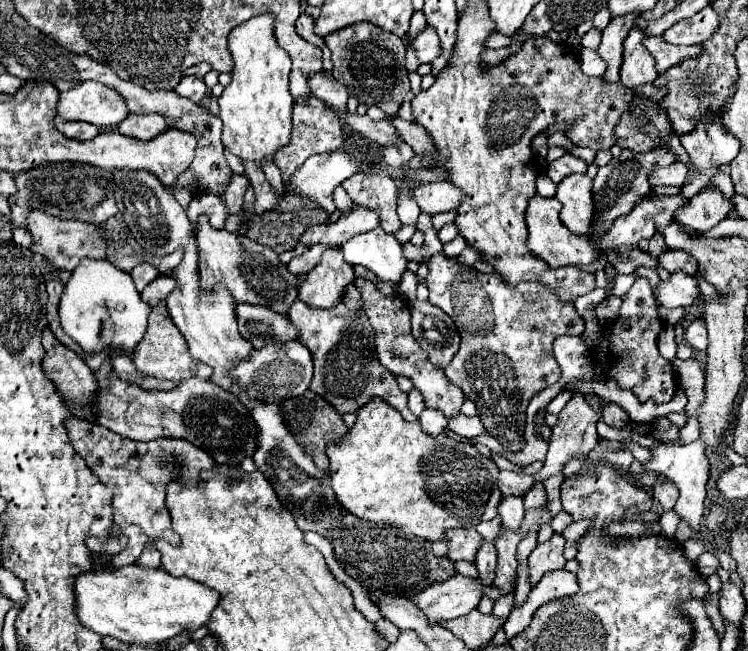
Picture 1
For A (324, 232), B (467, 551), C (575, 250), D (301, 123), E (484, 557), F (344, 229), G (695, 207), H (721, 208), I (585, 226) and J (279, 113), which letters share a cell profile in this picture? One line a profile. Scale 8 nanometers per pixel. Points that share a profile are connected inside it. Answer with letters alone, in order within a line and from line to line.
A F
B
C
D
E
G H
I
J

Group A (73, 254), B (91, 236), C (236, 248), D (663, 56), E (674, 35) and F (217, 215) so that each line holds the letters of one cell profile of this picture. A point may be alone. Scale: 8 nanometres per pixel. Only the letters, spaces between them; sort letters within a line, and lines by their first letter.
A B
C
D
E
F

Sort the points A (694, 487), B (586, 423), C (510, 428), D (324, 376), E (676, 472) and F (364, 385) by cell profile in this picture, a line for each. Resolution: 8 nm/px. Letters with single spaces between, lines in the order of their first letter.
A E
B
C
D F

